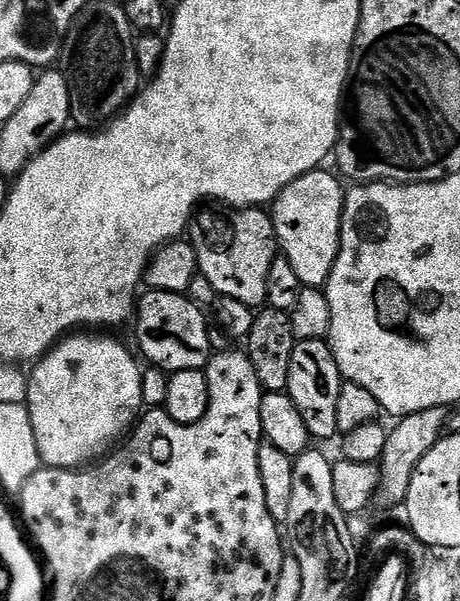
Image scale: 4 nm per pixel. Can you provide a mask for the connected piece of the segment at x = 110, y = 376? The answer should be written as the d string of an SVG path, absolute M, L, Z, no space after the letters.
M70 334L58 340L32 365L33 373L28 373L27 376L27 407L42 465L70 470L80 470L92 465L98 458L104 457L138 419L143 408L142 365L137 365L136 355L133 357L119 341L112 340L109 336L112 335Z

